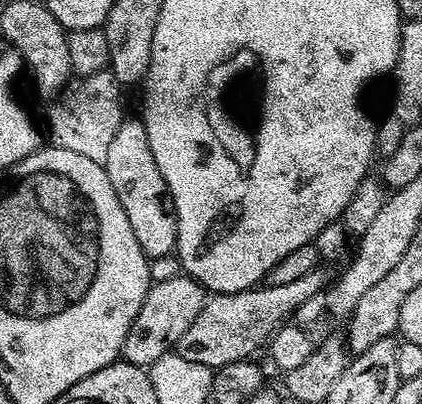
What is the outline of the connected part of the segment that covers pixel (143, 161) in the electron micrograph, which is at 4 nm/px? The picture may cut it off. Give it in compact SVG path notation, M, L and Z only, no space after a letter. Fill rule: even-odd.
M124 119L109 145L105 167L109 182L117 194L117 202L121 202L125 218L129 218L137 246L141 246L141 250L151 260L172 255L177 242L177 214L169 186L165 186L165 178L157 162L153 162L153 149L149 146L149 134L145 132L142 119Z

